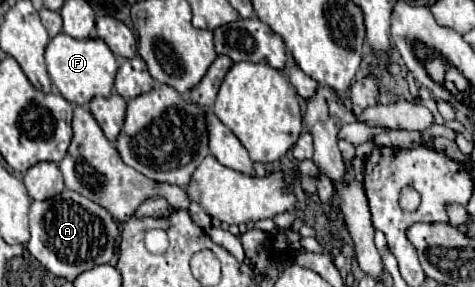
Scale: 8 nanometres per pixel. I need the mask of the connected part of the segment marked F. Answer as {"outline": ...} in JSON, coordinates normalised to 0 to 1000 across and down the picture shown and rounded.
{"outline":[[[124,115],[103,136],[95,164],[99,247],[120,303],[120,317],[158,366],[183,366],[204,331],[234,331],[238,261],[246,254],[242,192],[229,178],[225,150],[213,136],[154,136],[137,115]]]}

